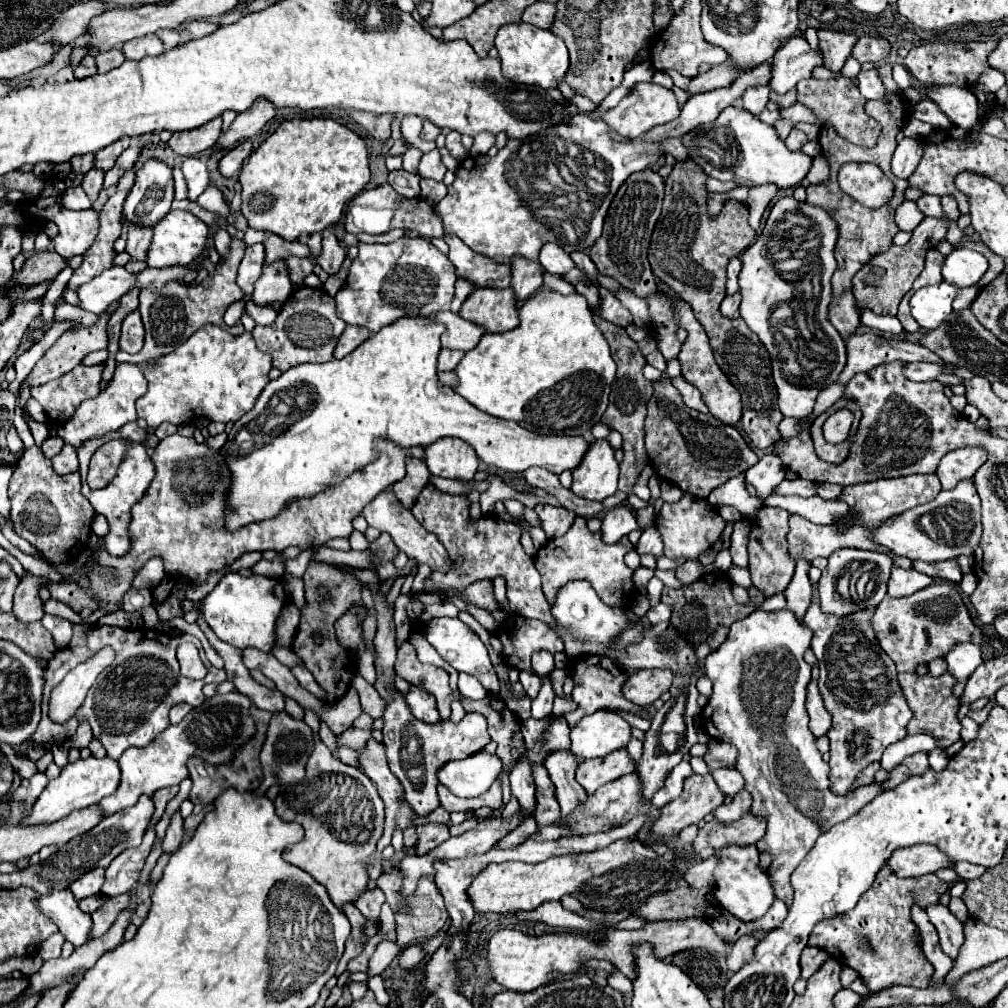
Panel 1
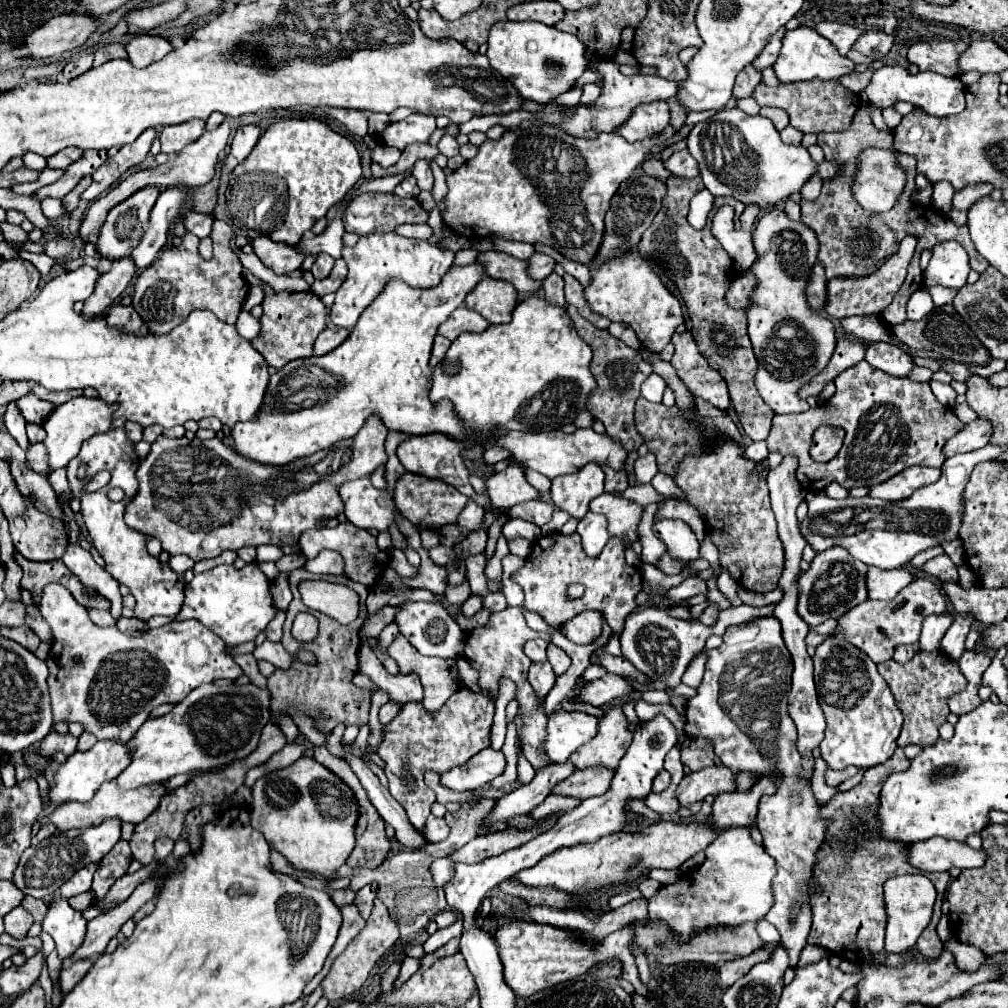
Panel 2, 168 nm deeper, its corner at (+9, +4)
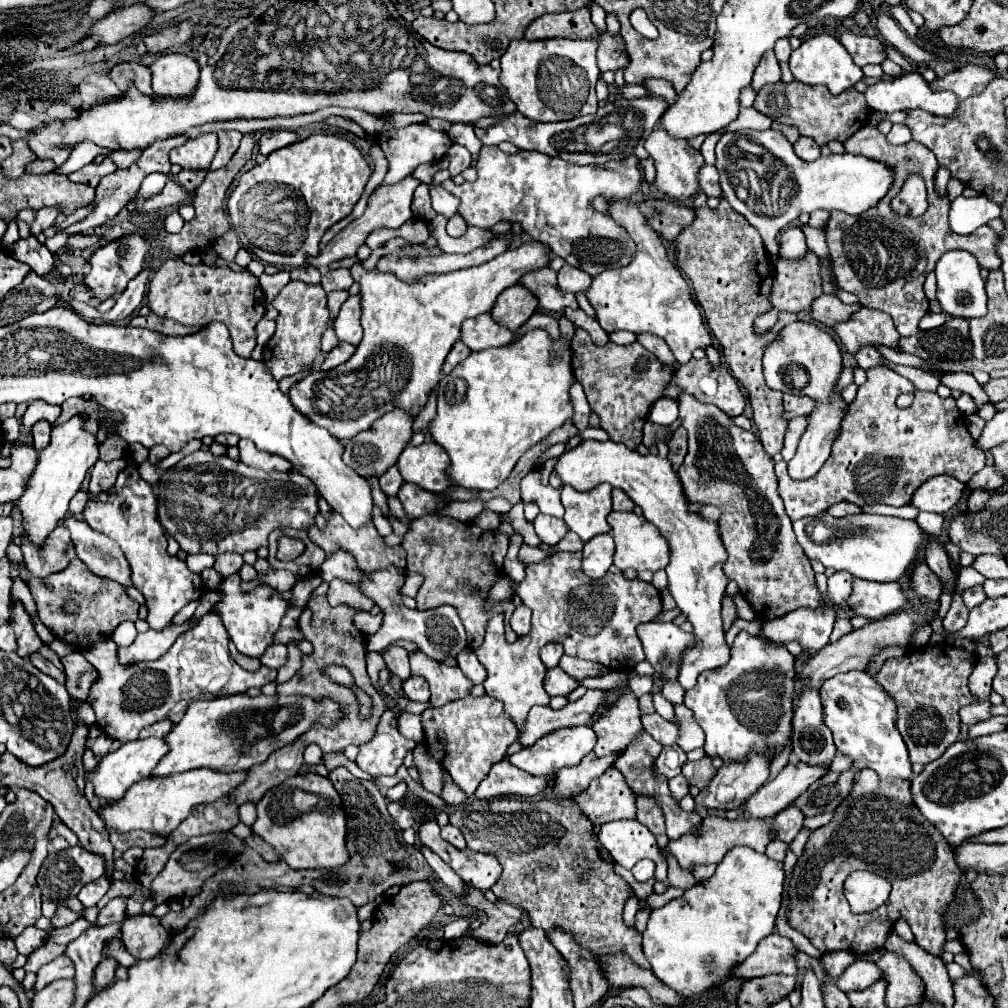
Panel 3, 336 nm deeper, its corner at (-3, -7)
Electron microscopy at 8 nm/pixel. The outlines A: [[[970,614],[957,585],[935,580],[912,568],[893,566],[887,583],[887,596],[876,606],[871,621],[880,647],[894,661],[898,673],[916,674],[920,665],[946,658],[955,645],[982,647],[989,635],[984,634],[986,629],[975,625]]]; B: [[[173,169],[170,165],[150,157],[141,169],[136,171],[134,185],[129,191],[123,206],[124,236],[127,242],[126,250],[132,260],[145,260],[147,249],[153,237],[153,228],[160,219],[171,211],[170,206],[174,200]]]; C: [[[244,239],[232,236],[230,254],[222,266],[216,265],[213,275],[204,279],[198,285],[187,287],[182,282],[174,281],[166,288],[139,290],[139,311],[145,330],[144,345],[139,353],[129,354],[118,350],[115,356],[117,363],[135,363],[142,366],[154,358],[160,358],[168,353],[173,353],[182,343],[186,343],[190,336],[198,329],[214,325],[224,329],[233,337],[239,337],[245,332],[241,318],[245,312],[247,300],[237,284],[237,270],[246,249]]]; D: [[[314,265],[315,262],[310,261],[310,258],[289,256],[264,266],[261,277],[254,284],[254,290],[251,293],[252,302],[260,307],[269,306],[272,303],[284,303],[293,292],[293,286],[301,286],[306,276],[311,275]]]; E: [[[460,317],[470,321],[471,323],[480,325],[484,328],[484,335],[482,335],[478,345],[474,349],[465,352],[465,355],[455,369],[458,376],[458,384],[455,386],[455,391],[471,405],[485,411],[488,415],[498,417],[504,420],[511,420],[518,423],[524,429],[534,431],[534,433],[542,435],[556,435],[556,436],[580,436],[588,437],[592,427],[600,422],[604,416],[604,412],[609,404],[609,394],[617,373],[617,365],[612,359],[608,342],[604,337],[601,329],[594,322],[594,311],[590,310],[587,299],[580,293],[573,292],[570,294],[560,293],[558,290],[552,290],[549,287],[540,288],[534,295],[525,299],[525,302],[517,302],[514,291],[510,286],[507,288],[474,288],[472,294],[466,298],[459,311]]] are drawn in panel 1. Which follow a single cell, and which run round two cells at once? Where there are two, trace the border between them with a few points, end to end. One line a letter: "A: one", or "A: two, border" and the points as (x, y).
A: two, border (935, 580), (932, 584), (924, 586), (911, 594), (897, 597), (887, 596)
B: two, border (124, 219), (136, 221), (152, 228)
C: two, border (244, 297), (232, 302), (223, 314), (223, 320), (229, 326), (239, 321)
D: two, border (283, 259), (289, 282), (293, 285)
E: two, border (518, 304), (518, 323), (516, 326), (506, 332), (484, 332)

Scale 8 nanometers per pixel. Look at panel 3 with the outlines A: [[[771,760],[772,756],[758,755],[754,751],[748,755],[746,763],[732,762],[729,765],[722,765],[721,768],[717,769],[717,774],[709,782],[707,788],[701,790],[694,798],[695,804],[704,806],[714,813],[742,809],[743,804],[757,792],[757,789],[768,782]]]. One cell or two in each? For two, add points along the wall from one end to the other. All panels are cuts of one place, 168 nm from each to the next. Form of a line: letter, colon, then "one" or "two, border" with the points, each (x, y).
A: one

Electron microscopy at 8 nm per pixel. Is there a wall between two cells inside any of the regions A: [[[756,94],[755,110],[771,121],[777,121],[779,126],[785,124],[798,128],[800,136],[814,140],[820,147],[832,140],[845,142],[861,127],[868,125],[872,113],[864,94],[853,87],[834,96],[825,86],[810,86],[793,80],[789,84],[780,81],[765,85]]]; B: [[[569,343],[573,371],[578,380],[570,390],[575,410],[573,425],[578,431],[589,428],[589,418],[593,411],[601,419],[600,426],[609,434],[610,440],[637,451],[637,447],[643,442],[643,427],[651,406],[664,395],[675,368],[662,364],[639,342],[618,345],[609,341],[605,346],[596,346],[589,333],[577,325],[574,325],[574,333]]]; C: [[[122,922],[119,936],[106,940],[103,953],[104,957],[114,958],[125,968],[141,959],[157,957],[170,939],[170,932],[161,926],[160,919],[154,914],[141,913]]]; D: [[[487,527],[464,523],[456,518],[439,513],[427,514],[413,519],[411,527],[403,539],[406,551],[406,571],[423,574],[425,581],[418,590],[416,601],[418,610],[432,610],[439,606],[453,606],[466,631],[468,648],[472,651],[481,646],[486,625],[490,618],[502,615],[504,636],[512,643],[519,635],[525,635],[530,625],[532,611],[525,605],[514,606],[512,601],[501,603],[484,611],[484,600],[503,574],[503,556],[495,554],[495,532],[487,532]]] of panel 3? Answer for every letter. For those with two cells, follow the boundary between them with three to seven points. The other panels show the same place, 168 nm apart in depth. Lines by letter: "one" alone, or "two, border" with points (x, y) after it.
A: one
B: two, border (579, 382), (584, 396), (591, 410)
C: two, border (119, 936), (124, 947), (137, 960)
D: two, border (516, 607), (509, 616), (509, 624), (518, 635)

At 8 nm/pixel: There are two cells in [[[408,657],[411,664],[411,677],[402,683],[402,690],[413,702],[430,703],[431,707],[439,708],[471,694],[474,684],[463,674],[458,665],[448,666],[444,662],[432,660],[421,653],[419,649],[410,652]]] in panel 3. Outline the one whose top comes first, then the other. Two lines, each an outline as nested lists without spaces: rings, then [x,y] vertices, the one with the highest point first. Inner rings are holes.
[[[419,649],[410,652],[408,657],[411,676],[425,678],[430,686],[431,707],[439,708],[471,694],[474,684],[458,665],[448,666],[432,660]]]
[[[409,677],[402,683],[404,694],[418,703],[430,703],[430,686],[425,678]]]

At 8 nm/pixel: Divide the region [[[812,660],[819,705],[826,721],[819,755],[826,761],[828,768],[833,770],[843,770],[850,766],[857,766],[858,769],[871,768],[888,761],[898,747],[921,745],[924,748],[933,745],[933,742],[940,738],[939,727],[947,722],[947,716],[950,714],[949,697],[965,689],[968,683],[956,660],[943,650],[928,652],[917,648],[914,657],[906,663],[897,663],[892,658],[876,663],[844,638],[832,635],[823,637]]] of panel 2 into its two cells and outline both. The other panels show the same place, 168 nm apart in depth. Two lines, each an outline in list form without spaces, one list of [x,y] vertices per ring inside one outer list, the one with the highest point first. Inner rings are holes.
[[[835,635],[823,637],[812,660],[819,705],[826,721],[819,755],[828,768],[871,768],[888,761],[898,748],[903,716],[885,679],[879,674],[876,662]]]
[[[917,648],[914,657],[906,663],[897,663],[891,658],[876,665],[903,716],[897,740],[898,747],[921,745],[924,748],[933,745],[933,742],[940,738],[939,727],[947,722],[947,716],[950,714],[949,697],[965,689],[968,683],[966,677],[961,674],[956,660],[943,650],[928,652]]]

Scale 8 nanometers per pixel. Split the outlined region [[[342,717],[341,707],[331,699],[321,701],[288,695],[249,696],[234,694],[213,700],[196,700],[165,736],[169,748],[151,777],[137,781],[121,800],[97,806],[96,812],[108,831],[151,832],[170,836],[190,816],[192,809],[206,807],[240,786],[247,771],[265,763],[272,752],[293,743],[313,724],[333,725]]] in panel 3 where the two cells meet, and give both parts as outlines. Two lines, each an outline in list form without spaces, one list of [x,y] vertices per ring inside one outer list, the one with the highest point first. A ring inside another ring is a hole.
[[[234,694],[213,700],[196,700],[189,704],[188,712],[165,736],[169,748],[158,762],[151,777],[172,776],[181,772],[209,768],[223,773],[249,771],[265,763],[272,752],[293,743],[313,724],[333,725],[342,717],[341,707],[331,699],[321,701],[288,695],[249,696]]]
[[[209,768],[181,772],[172,776],[147,777],[137,781],[125,791],[121,800],[97,806],[96,812],[108,831],[120,833],[131,831],[151,832],[157,836],[170,836],[179,824],[190,816],[192,809],[206,807],[219,797],[225,797],[240,786],[247,777],[247,771],[223,773]]]

